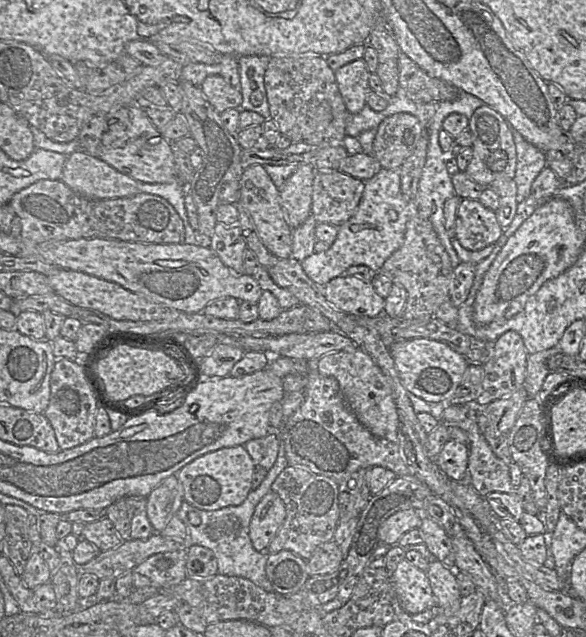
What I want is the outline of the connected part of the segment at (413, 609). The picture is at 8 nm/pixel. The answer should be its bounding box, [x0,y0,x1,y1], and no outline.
[391,560,437,615]

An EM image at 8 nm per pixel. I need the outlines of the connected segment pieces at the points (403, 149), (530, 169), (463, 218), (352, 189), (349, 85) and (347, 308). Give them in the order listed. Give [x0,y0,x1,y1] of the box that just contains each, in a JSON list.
[[372,114,426,170],[512,129,547,203],[455,199,503,250],[312,170,365,227],[335,59,370,115],[322,275,385,318]]

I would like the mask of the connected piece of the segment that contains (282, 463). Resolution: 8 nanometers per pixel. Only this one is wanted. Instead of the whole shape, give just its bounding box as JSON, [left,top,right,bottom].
[176,440,289,592]

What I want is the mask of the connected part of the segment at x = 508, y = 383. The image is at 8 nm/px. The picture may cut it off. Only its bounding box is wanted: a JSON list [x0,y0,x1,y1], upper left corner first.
[474,331,528,407]

